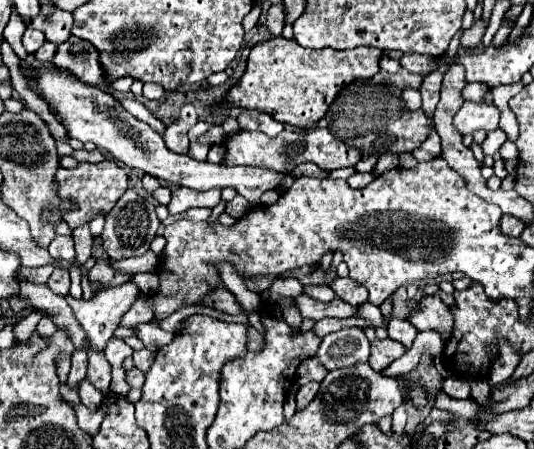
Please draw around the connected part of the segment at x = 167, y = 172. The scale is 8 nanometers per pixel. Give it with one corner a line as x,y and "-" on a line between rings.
54,69
38,71
38,73
40,73
42,97
56,109
56,115
62,117
64,127
70,131
68,133
70,137
74,137
82,143
92,141
96,147
104,147
116,161
122,161
126,167
140,169
156,179
164,179
164,181
176,183
180,187
196,189
196,191
232,187
232,189
236,189
238,195
246,197
250,203
258,203
262,193
276,189
286,175
292,175
296,179
298,177
316,177
316,179
328,177
328,171
324,171
312,163
298,165
296,169
292,169
292,173
276,173
274,169
262,169
262,167
228,167
228,165
212,165
208,161
200,163
188,155
176,155
166,149
166,145
156,129
138,121
128,111
124,111
116,97
100,91
98,87
84,85
70,73
62,73
58,69
56,71

